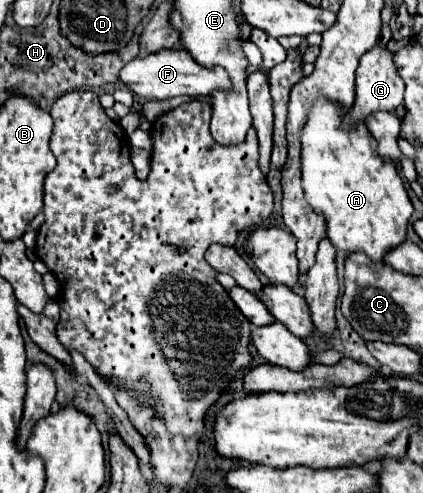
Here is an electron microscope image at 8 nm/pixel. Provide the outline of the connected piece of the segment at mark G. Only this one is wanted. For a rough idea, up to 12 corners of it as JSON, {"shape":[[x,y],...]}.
{"shape":[[374,47],[356,69],[356,101],[348,125],[394,113],[404,81],[392,53]]}

